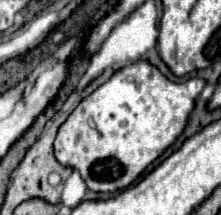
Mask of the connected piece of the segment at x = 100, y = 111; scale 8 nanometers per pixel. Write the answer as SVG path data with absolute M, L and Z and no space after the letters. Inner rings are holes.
M142 60L124 66L86 96L58 128L56 160L76 168L94 192L128 188L184 132L204 86L202 78L172 82L156 66Z

